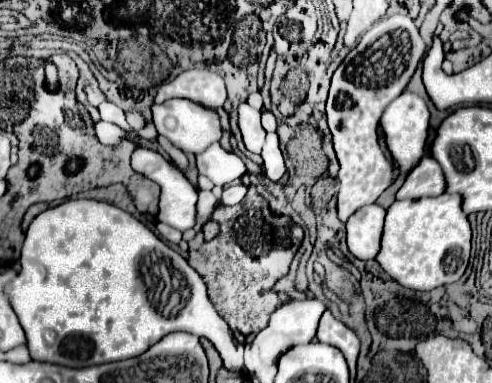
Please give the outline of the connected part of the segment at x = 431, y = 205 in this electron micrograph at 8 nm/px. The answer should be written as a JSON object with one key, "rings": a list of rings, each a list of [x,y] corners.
{"rings":[[[445,192],[437,198],[393,202],[387,210],[381,250],[375,260],[401,286],[425,292],[457,282],[469,266],[469,254],[471,226],[461,210],[461,196]]]}

